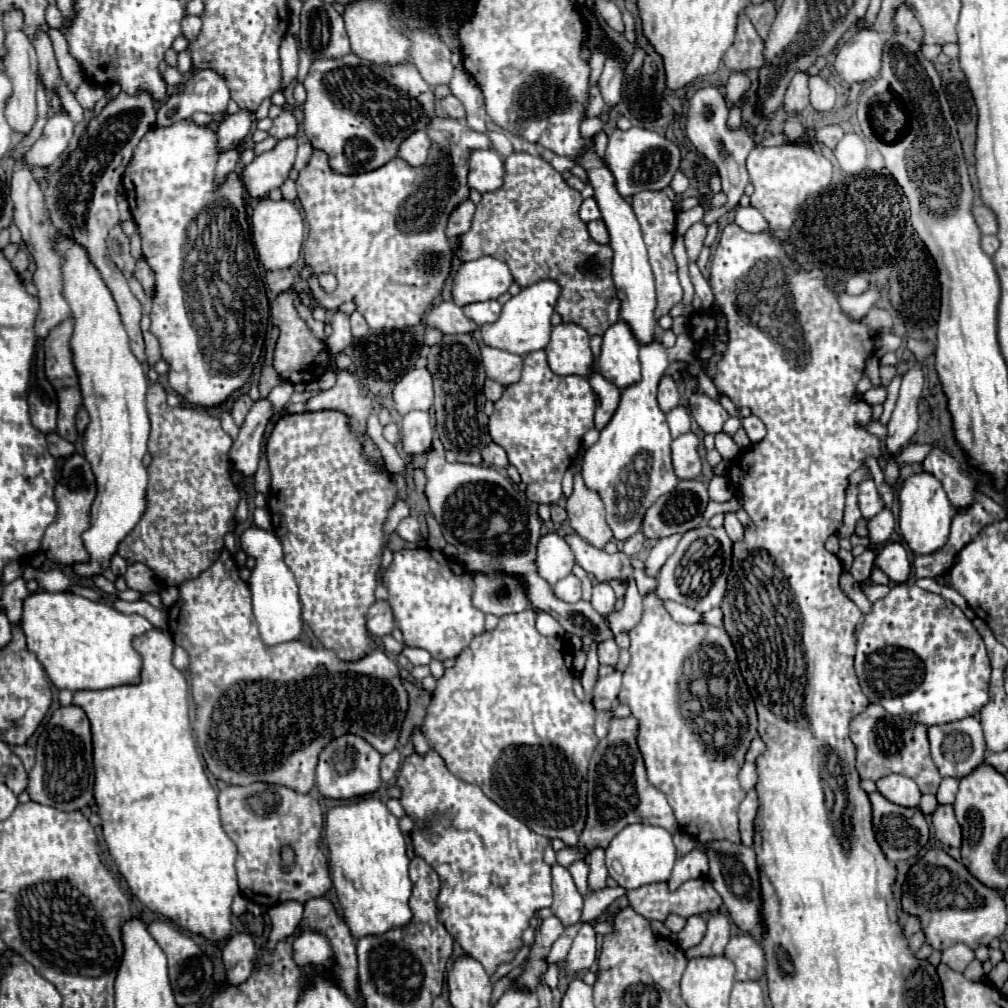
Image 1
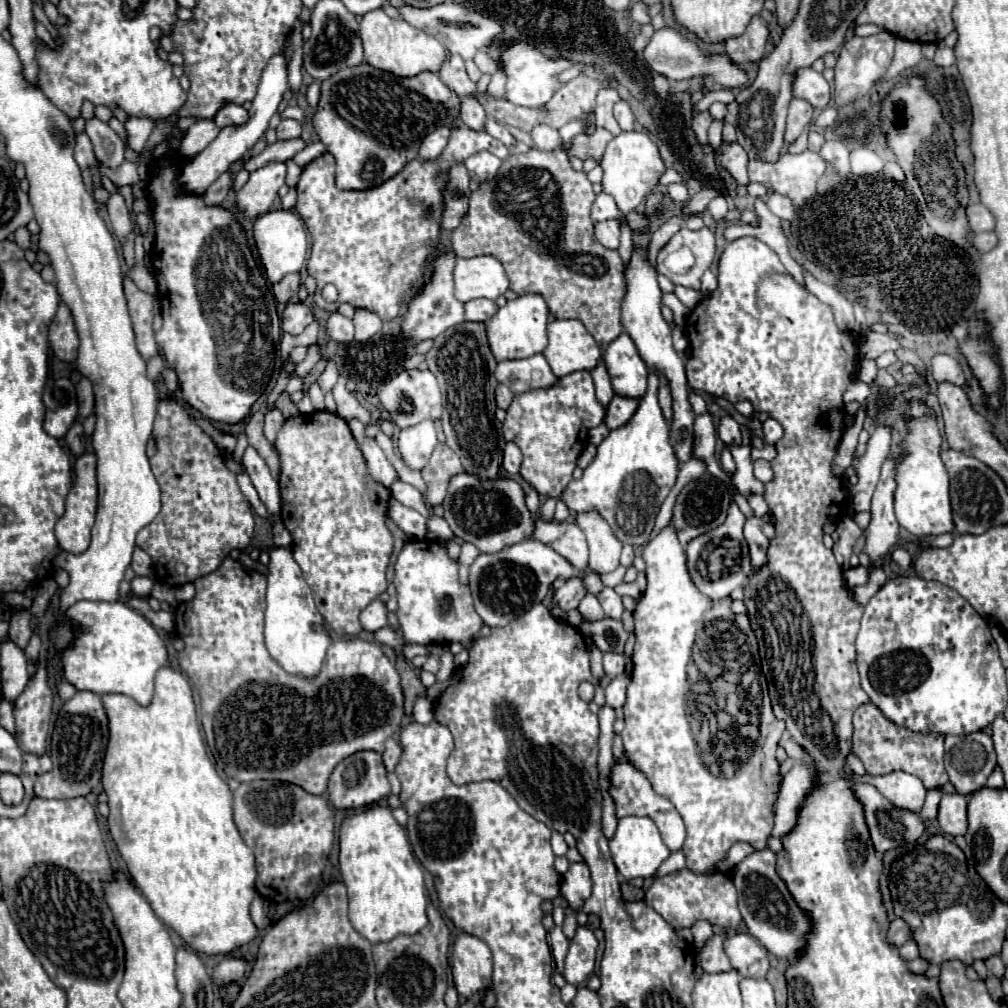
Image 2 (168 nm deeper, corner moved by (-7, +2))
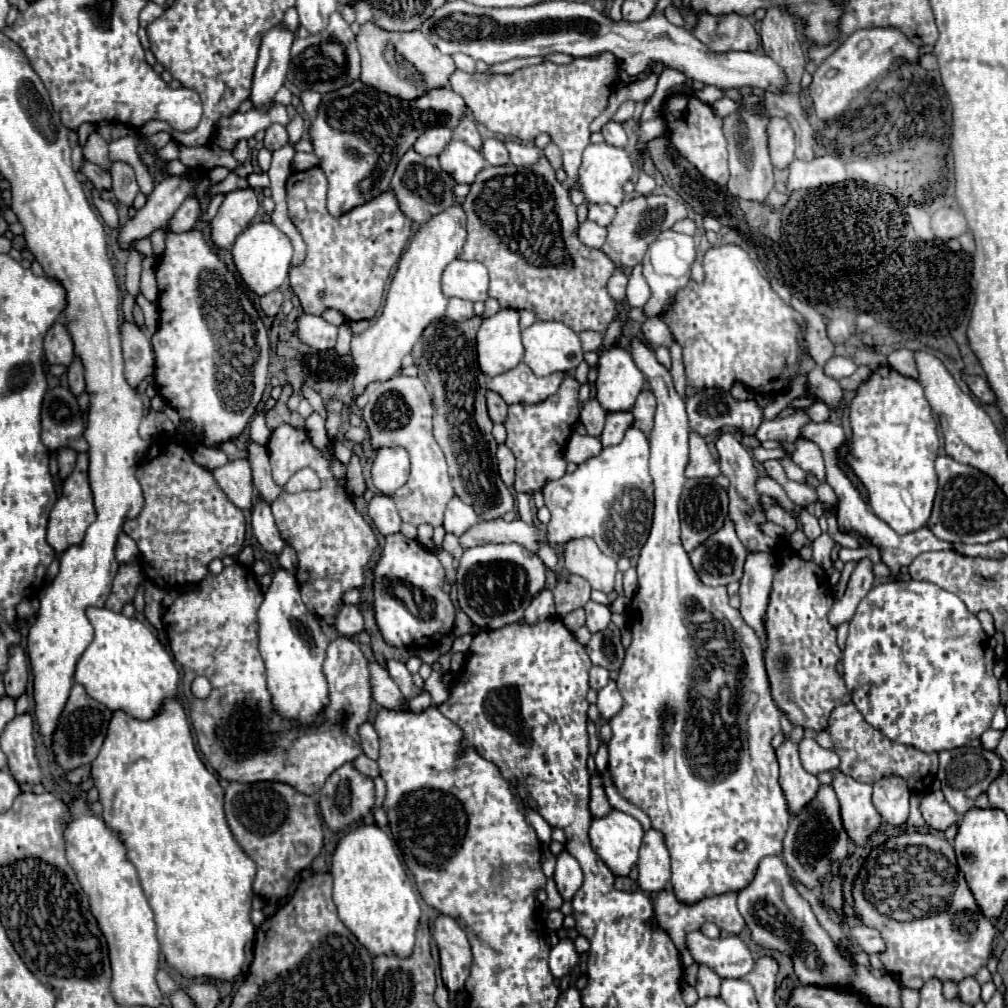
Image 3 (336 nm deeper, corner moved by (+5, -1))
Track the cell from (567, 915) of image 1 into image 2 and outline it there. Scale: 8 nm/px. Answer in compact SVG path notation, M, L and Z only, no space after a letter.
M584 861L570 865L566 875L562 875L562 887L560 887L560 891L568 899L568 903L570 903L570 907L574 911L582 909L584 899L588 899L590 891L592 891L590 869L588 869L588 865Z

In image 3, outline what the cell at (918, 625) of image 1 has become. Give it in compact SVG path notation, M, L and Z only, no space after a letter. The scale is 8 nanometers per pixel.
M886 580L874 586L856 608L844 648L844 680L854 706L886 738L924 752L942 752L978 740L1000 704L998 680L992 674L994 650L978 618L964 602L930 582Z

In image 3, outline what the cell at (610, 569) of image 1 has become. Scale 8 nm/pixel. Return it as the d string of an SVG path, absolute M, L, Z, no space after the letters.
M502 518L482 522L460 536L462 548L472 548L472 546L480 546L480 544L490 544L490 542L504 542L504 544L516 542L532 552L538 552L540 546L546 544L546 546L554 548L556 554L562 554L560 546L556 546L554 542L548 542L548 532L540 524L536 524L536 522L526 524L520 518L516 518L512 522L506 522Z

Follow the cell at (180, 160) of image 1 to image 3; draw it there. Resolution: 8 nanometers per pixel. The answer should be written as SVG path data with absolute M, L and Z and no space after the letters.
M168 228L164 234L166 248L156 264L160 322L152 336L152 348L156 354L154 382L166 404L170 404L180 418L194 422L194 432L202 434L206 446L216 448L220 442L240 436L244 426L250 422L268 380L270 340L246 290L238 284L236 276L228 270L218 252L206 242L204 234L200 230L176 234Z

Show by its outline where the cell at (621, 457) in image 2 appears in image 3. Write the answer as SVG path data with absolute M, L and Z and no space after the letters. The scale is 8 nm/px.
M630 424L620 444L602 448L598 456L582 462L572 474L564 474L560 480L548 482L542 494L546 508L552 514L548 522L550 540L566 544L572 538L590 536L596 540L600 550L612 558L638 556L648 538L654 510L648 452L648 436Z

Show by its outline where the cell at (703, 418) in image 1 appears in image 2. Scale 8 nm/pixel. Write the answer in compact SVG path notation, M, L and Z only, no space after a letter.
M724 417L720 419L720 427L718 427L718 437L726 443L726 445L742 445L742 431L740 425L732 419L732 417Z

